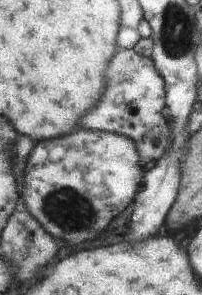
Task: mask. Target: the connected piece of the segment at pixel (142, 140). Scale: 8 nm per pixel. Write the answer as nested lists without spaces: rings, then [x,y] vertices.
[[[133,49],[118,51],[108,63],[107,91],[94,109],[80,119],[80,128],[120,133],[134,141],[140,157],[154,161],[170,149],[170,125],[162,115],[164,109],[164,79],[155,67],[155,61],[134,52]]]

